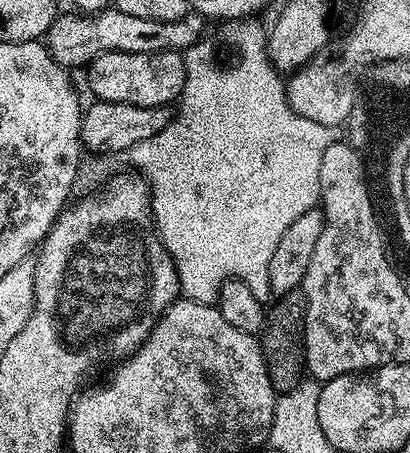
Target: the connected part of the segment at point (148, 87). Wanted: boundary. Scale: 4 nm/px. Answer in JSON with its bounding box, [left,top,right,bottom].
[88,51,185,108]

